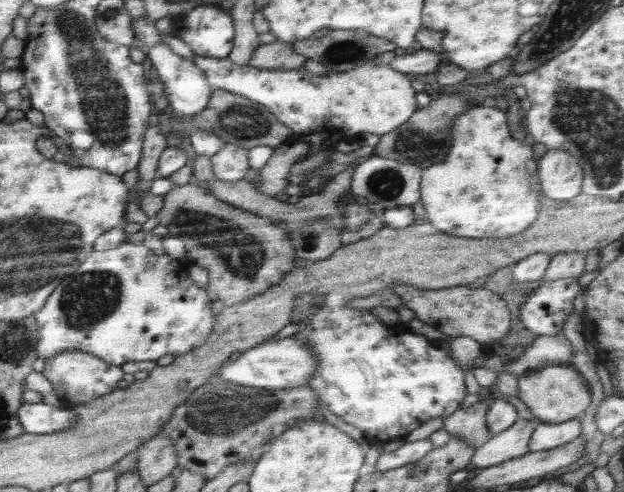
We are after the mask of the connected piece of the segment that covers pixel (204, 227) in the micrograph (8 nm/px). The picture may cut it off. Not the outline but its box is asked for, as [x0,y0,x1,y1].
[157,184,295,306]

